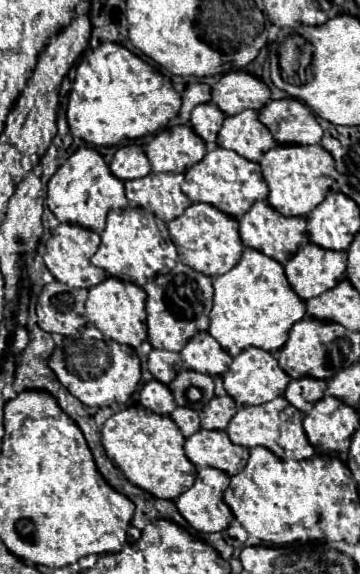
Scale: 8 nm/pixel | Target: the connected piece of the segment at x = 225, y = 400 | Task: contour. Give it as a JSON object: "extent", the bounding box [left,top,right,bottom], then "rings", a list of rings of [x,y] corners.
{"extent":[199,397,235,429],"rings":[[[211,397],[209,403],[199,413],[199,425],[203,429],[225,429],[231,415],[235,413],[235,403],[229,397]]]}

